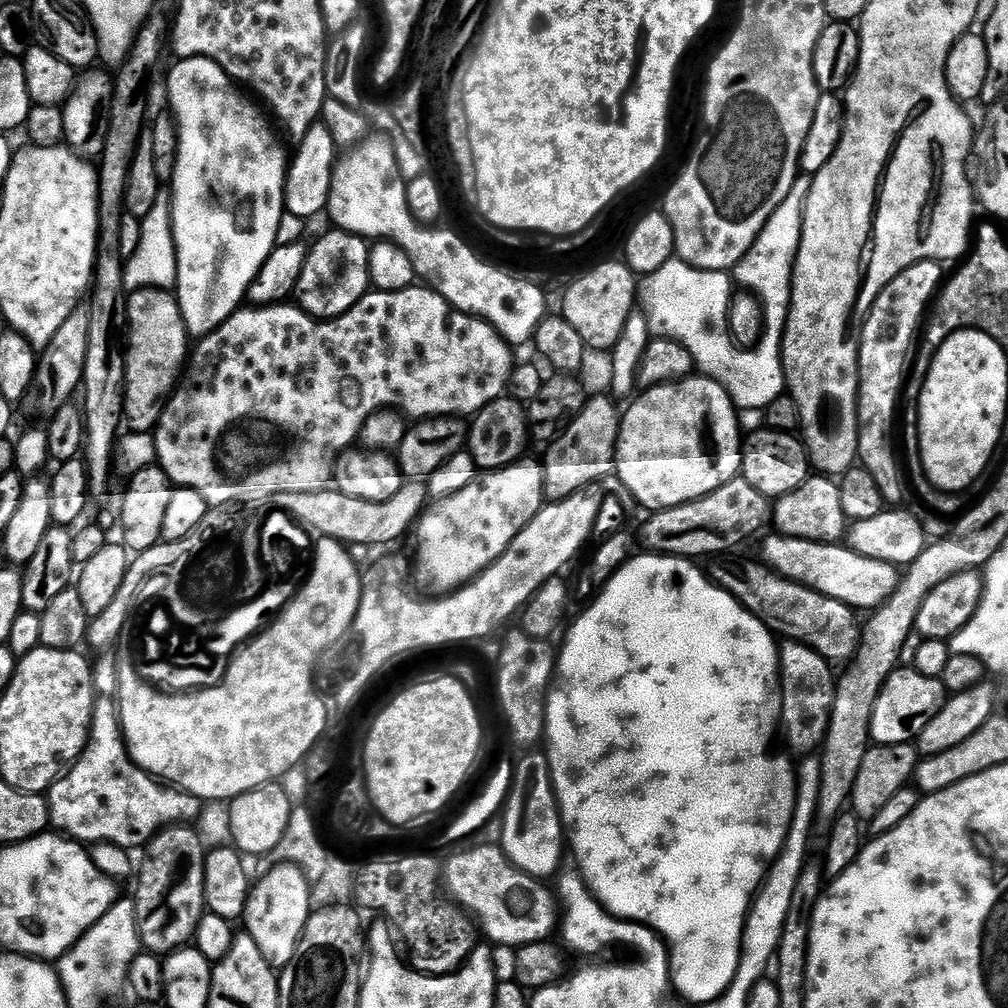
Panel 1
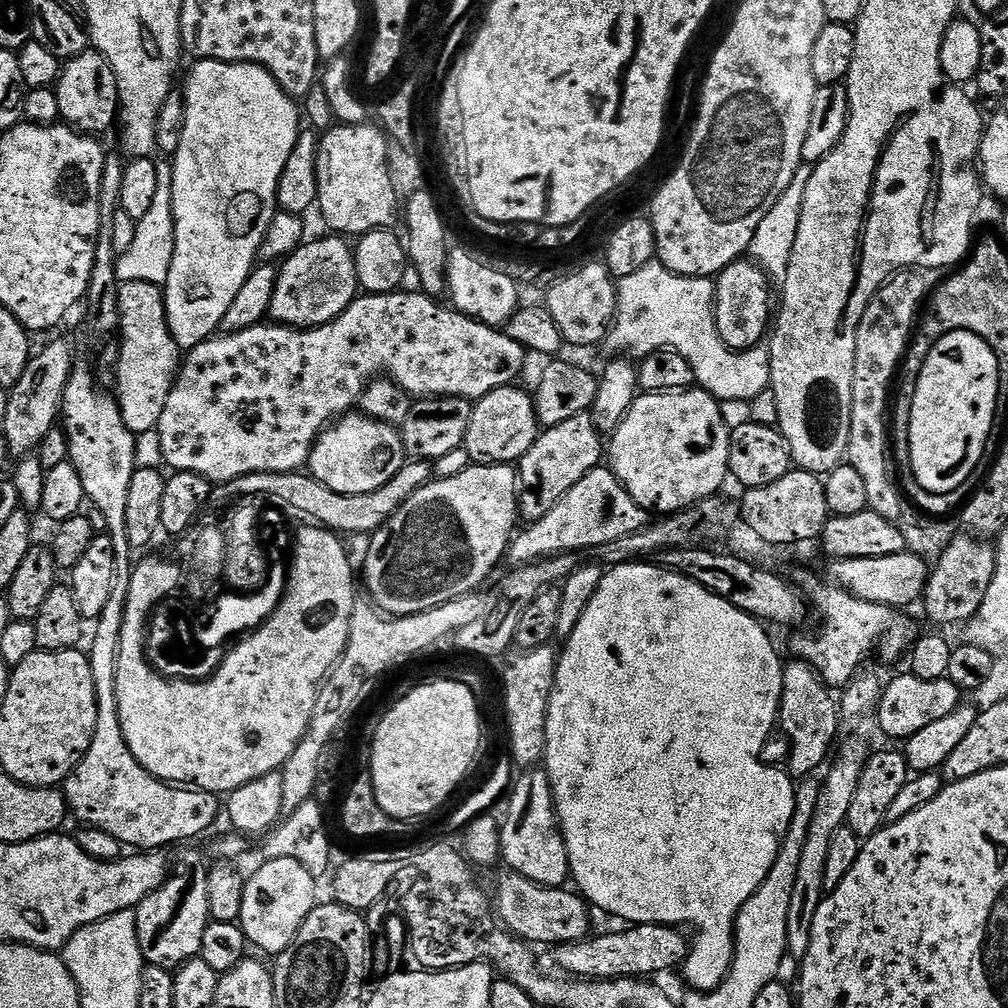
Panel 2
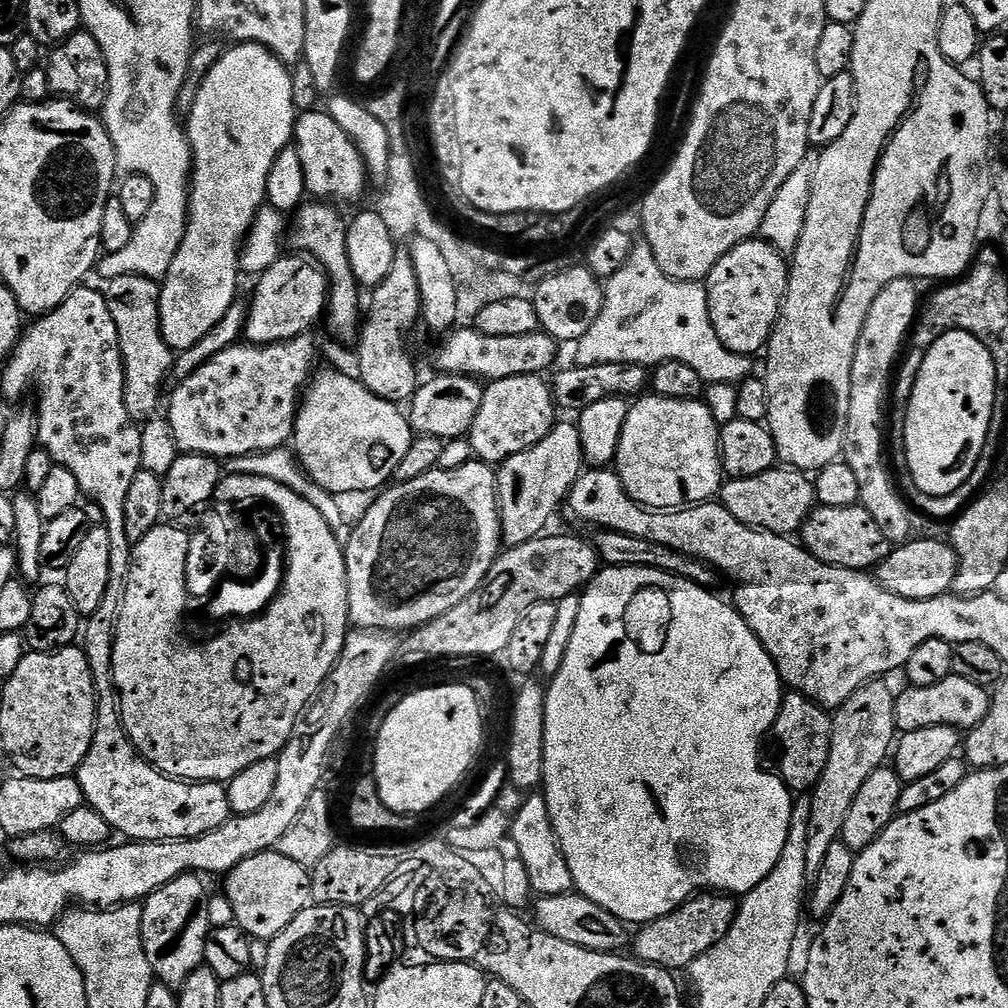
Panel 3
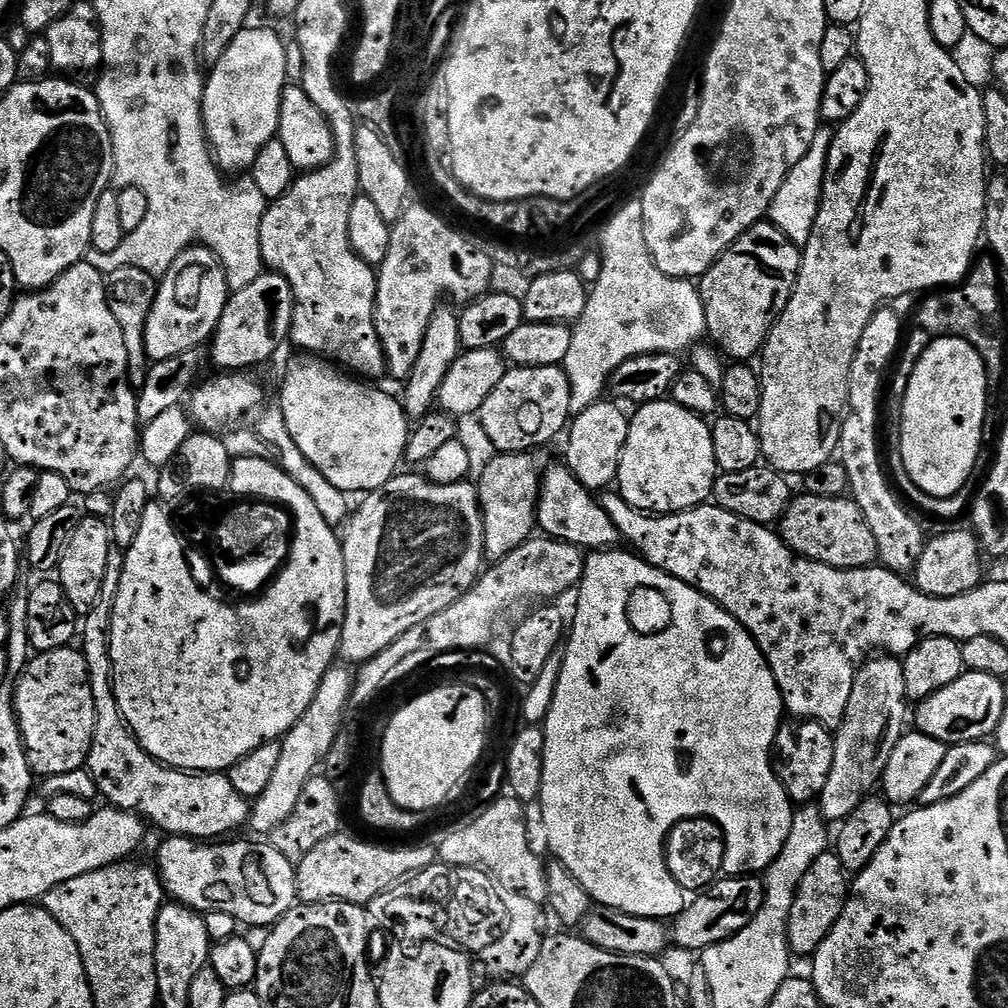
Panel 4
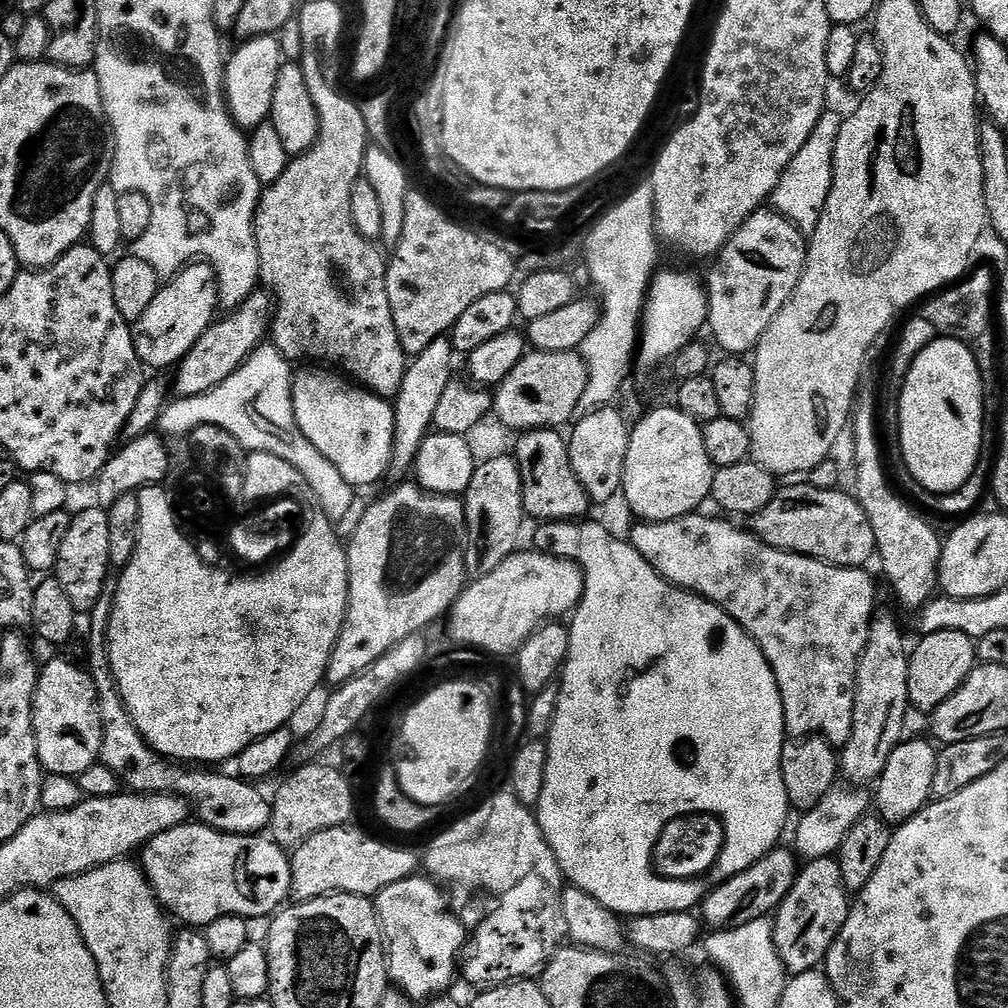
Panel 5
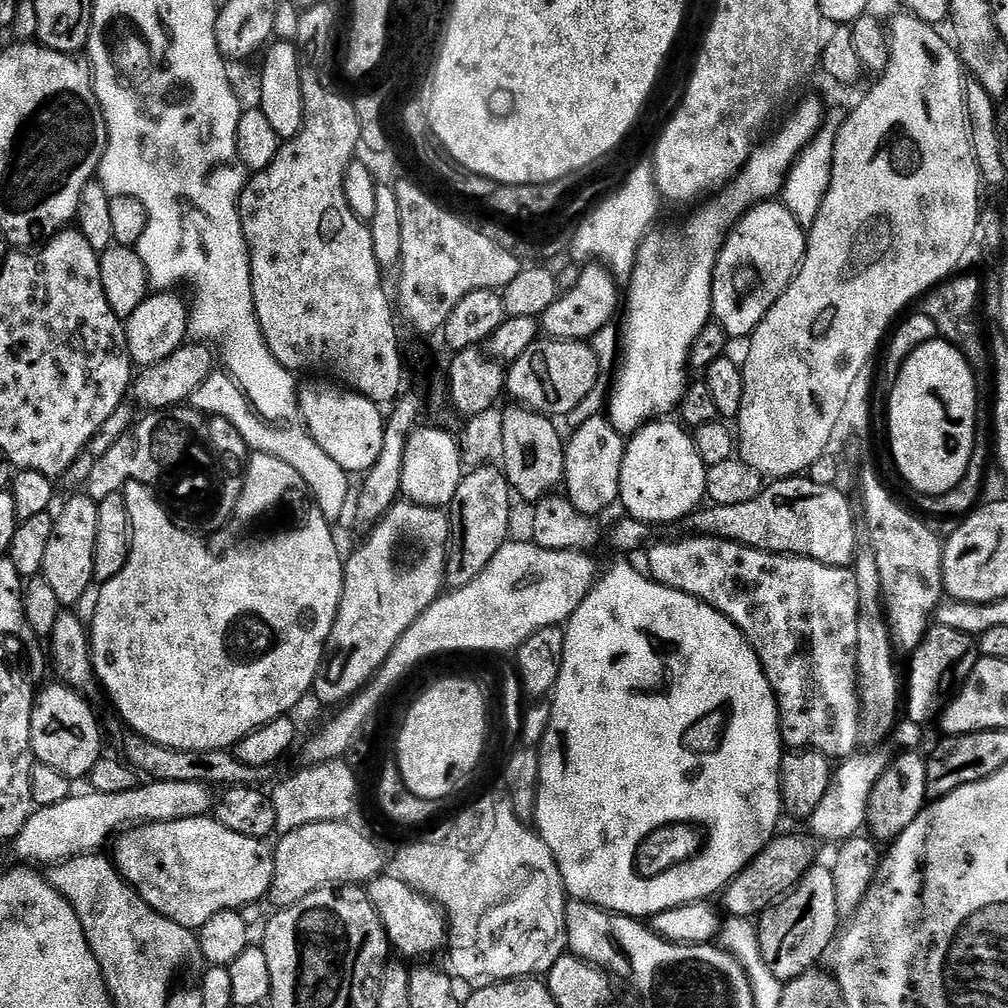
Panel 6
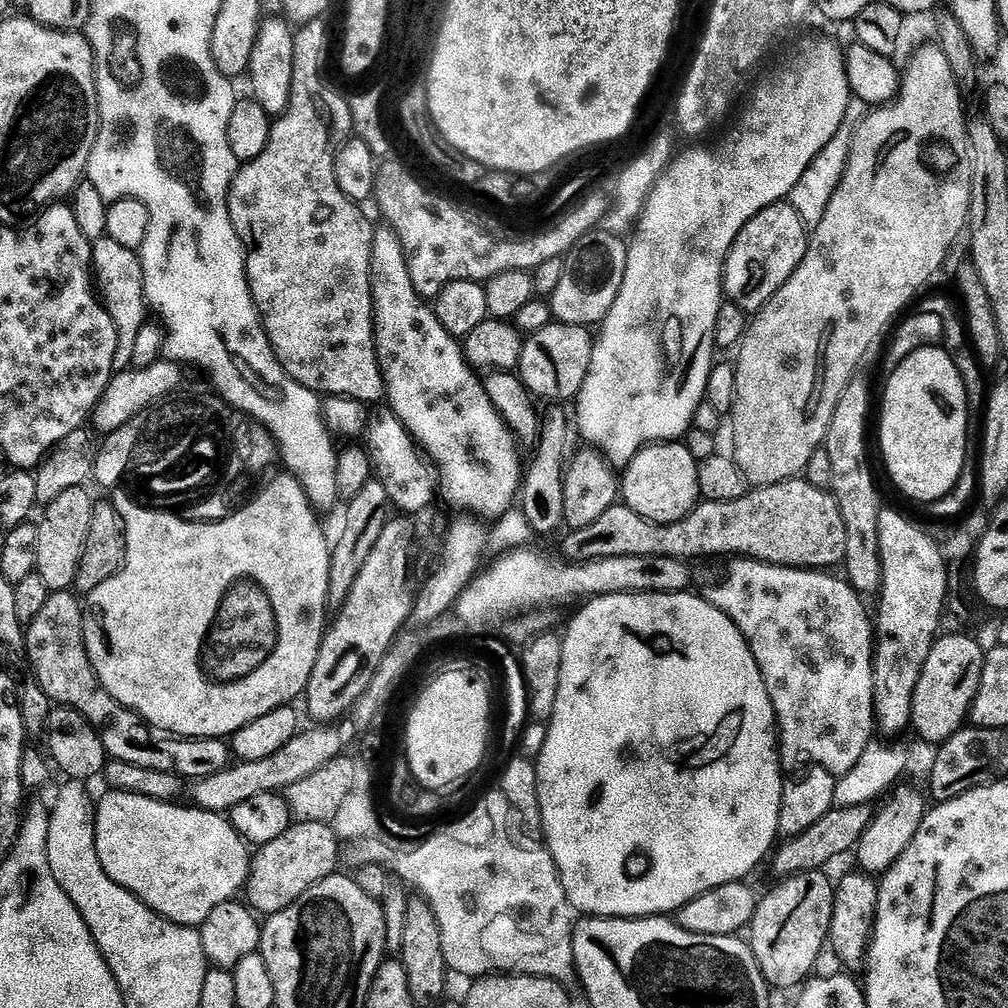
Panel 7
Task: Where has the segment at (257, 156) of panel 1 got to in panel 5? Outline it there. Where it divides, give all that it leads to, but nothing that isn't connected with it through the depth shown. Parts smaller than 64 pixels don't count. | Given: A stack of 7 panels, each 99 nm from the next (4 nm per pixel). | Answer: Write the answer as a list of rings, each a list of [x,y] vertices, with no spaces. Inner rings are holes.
[[[275,35],[256,36],[253,40],[243,41],[236,53],[231,53],[224,69],[224,90],[226,108],[241,129],[251,130],[257,124],[269,119],[274,98],[274,82],[280,72],[282,57],[280,41]],[[193,262],[180,269],[156,293],[154,302],[146,306],[146,314],[131,325],[132,341],[136,347],[136,359],[141,365],[154,370],[171,369],[179,365],[184,355],[202,338],[209,324],[213,323],[218,309],[218,285],[216,271],[207,262]]]

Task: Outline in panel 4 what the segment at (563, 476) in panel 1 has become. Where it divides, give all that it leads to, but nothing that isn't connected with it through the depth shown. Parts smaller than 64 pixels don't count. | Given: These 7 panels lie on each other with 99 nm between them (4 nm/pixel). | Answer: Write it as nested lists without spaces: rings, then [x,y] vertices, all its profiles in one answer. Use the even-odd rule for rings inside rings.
[[[497,454],[493,460],[486,466],[483,473],[478,476],[478,483],[476,484],[476,493],[480,499],[480,517],[484,519],[484,559],[488,562],[495,562],[506,558],[514,550],[518,550],[525,541],[527,541],[532,535],[534,529],[537,527],[537,500],[540,497],[541,481],[542,481],[542,465],[536,460],[524,460],[528,458],[521,458],[516,454]]]

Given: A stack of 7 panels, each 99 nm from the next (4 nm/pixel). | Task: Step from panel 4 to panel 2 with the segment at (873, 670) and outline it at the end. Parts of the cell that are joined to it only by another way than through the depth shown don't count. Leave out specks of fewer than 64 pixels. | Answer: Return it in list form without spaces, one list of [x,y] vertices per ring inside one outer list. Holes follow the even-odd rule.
[[[852,736],[844,745],[839,745],[830,767],[828,777],[824,780],[824,792],[816,796],[816,805],[812,808],[812,817],[808,820],[808,829],[804,832],[804,841],[800,844],[800,857],[796,860],[796,873],[790,885],[790,906],[786,918],[787,955],[803,961],[806,950],[810,950],[810,930],[814,930],[814,914],[818,914],[818,906],[824,901],[826,889],[826,857],[830,850],[830,842],[834,838],[834,830],[845,827],[850,814],[850,801],[854,798],[854,790],[858,790],[858,778],[862,778],[862,770],[870,755],[870,747],[860,736]]]

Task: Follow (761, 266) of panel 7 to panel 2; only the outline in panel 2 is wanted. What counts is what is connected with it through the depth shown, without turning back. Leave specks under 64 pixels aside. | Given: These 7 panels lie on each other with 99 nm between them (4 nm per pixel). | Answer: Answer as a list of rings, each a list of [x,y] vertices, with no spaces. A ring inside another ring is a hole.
[[[748,258],[735,260],[730,266],[726,266],[720,271],[720,275],[715,277],[714,283],[716,286],[716,325],[724,345],[731,348],[733,352],[744,352],[759,345],[765,339],[770,328],[770,312],[768,316],[768,287],[770,287],[770,281],[759,264]]]

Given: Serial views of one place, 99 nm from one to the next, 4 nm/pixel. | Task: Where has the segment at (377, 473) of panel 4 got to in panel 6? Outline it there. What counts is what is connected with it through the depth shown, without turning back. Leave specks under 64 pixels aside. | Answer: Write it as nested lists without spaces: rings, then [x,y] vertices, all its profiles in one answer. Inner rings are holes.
[[[318,384],[304,387],[299,391],[300,412],[308,425],[308,433],[342,466],[349,474],[363,474],[378,462],[378,454],[382,454],[384,426],[386,416],[381,405],[375,404],[368,397],[336,384]]]

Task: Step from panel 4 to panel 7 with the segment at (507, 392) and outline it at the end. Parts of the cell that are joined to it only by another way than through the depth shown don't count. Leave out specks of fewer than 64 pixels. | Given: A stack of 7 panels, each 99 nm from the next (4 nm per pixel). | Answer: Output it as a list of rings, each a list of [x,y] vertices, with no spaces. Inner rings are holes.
[[[551,322],[524,340],[518,375],[533,397],[552,400],[548,402],[572,402],[579,397],[592,361],[594,336],[590,333],[588,328]]]

